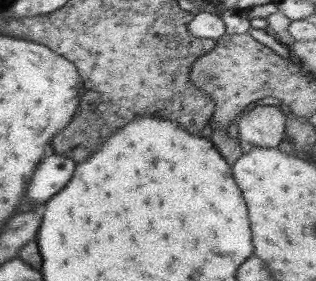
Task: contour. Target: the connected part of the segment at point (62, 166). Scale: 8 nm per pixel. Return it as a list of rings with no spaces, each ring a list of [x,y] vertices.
[[[47,155],[33,175],[27,199],[33,201],[35,205],[47,203],[57,191],[65,187],[65,183],[69,183],[73,171],[75,171],[73,159],[61,155]]]

